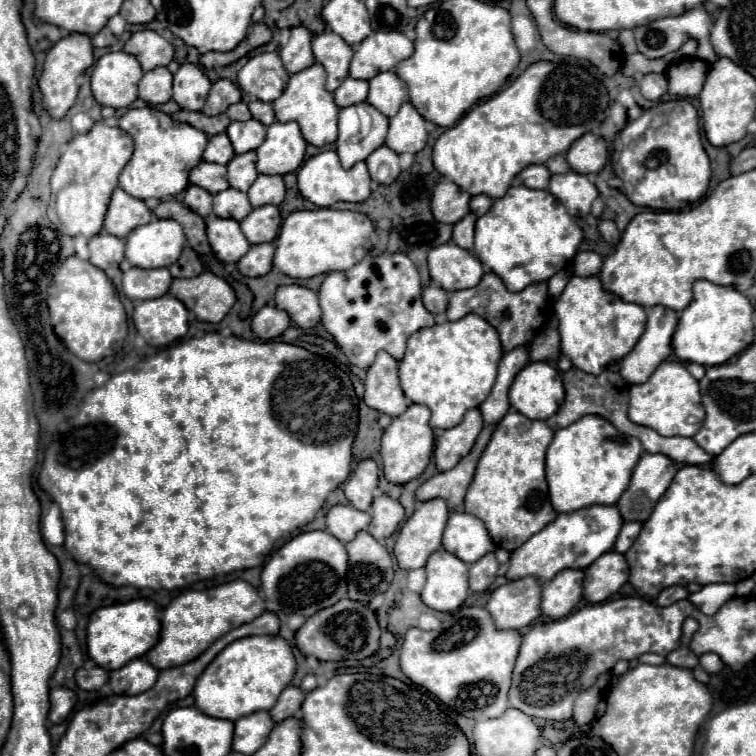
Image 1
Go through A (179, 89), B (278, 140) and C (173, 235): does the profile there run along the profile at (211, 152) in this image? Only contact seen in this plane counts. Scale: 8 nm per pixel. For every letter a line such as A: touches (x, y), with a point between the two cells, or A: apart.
A: apart
B: apart
C: apart

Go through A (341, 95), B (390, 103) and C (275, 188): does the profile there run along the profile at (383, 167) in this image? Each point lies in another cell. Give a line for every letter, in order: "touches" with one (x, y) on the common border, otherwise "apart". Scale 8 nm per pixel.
A: apart
B: apart
C: apart

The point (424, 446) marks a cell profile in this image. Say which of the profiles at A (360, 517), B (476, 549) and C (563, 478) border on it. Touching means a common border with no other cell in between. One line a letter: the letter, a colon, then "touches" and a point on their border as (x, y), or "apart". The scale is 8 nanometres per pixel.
A: apart
B: apart
C: apart

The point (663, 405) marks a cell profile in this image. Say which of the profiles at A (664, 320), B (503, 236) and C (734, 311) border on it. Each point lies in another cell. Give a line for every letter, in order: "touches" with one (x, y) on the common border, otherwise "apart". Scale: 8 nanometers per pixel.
A: touches (651, 373)
B: apart
C: touches (679, 360)

